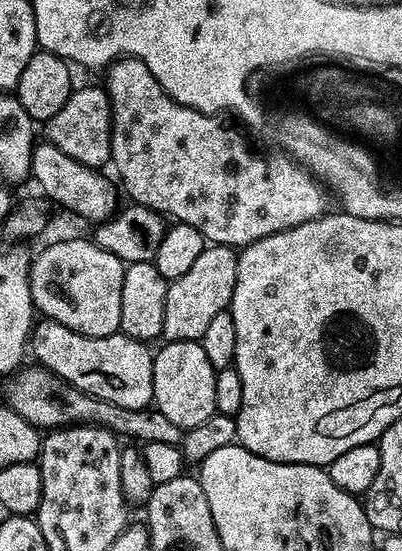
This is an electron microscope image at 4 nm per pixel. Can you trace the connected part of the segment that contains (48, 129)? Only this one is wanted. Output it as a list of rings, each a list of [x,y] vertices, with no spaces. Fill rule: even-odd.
[[[78,87],[67,98],[67,102],[63,102],[63,107],[56,112],[55,118],[44,121],[44,139],[50,144],[59,146],[59,150],[63,150],[67,158],[75,158],[75,162],[83,166],[101,170],[106,167],[104,164],[108,165],[111,160],[112,126],[113,111],[109,94],[104,87]]]

